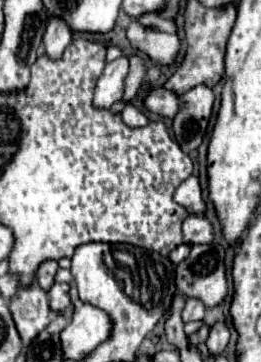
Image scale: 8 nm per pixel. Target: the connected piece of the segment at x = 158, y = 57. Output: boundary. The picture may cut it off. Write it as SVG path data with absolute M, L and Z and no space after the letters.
M137 21L129 25L127 39L139 53L145 53L155 65L173 65L181 49L179 35L159 33L139 25Z

